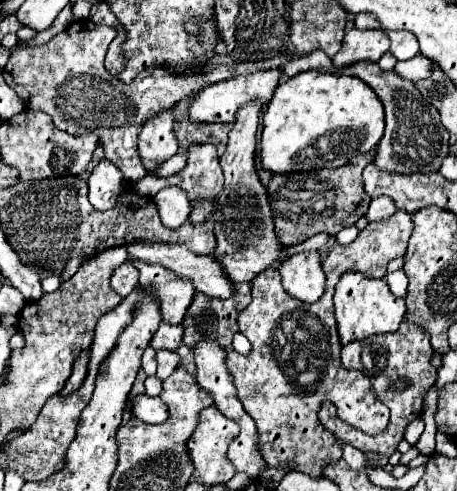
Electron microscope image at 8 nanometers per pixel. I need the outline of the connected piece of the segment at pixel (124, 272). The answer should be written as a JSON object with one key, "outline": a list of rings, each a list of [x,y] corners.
{"outline":[[[130,260],[128,262],[122,262],[114,270],[110,284],[112,284],[114,292],[118,292],[122,298],[126,298],[138,286],[138,270],[134,268],[134,264]]]}

